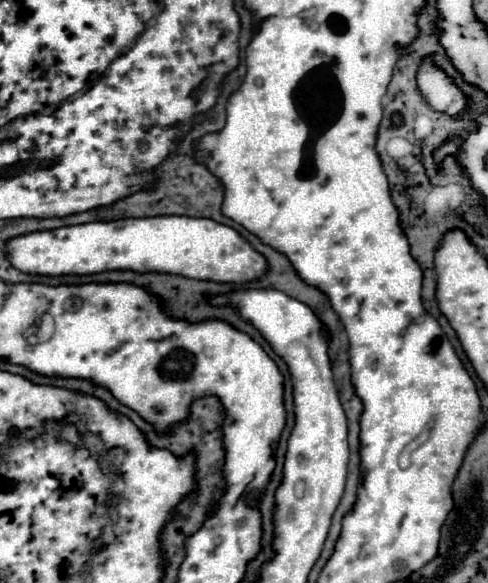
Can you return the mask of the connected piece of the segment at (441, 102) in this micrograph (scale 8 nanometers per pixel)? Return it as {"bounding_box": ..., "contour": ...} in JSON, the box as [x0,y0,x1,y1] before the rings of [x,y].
{"bounding_box":[417,60,465,116],"contour":[[[431,60],[423,62],[417,76],[417,84],[433,110],[447,112],[451,116],[463,110],[465,96],[459,92],[453,80],[441,68],[437,68]]]}

